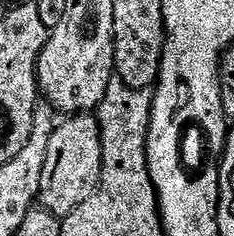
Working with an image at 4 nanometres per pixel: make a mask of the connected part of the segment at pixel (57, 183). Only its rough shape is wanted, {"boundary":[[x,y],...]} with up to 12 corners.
{"boundary":[[100,122],[59,125],[42,166],[39,207],[68,216],[100,186]]}

